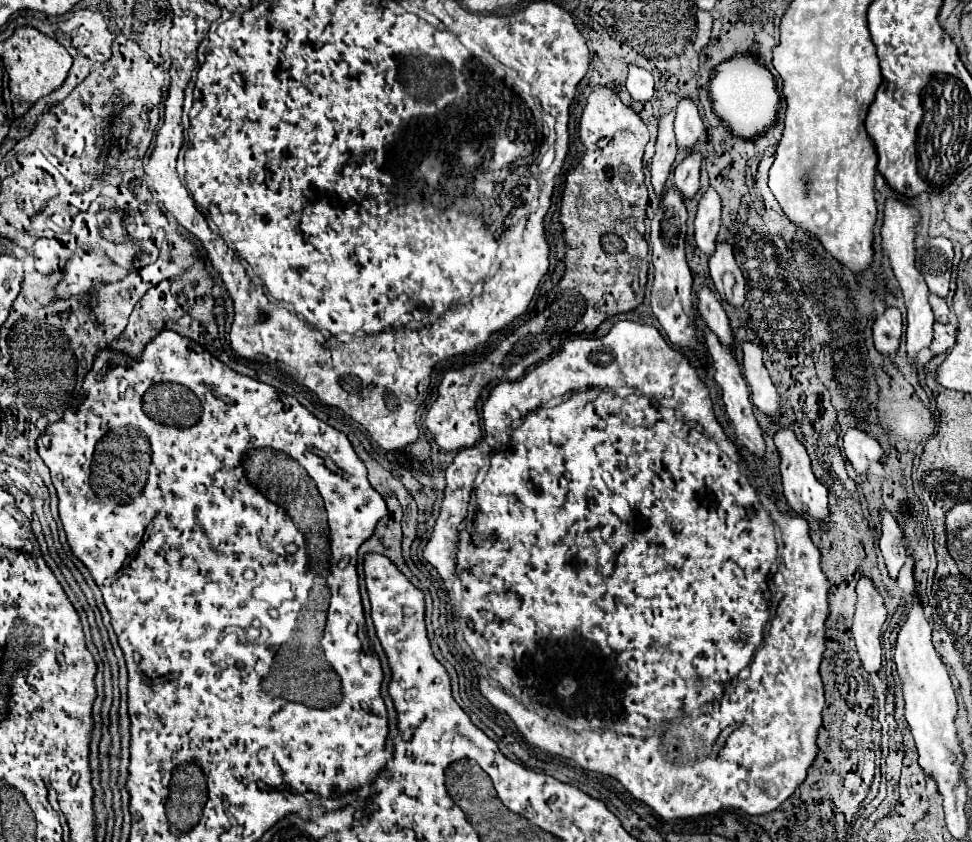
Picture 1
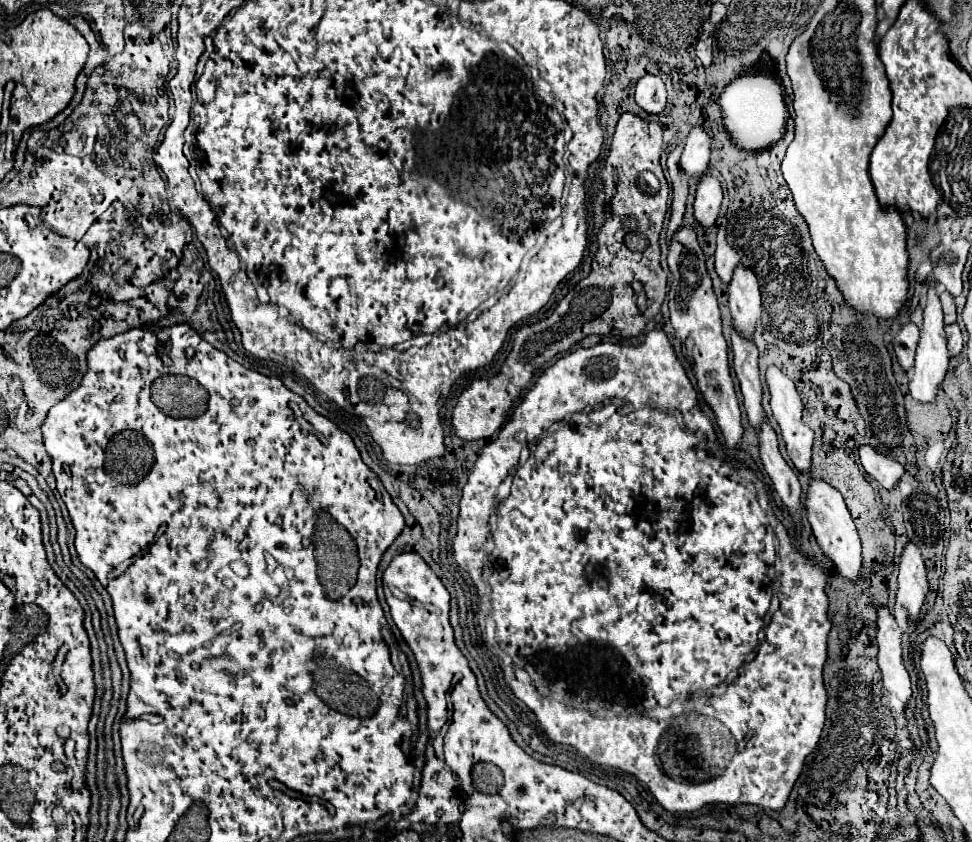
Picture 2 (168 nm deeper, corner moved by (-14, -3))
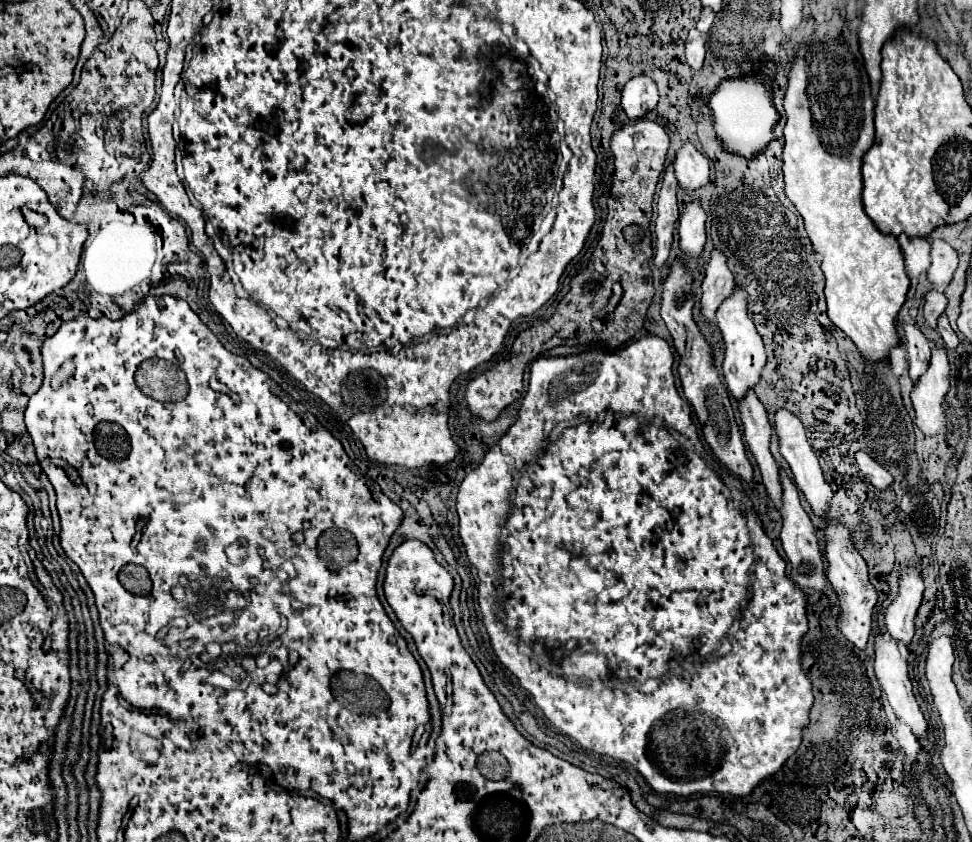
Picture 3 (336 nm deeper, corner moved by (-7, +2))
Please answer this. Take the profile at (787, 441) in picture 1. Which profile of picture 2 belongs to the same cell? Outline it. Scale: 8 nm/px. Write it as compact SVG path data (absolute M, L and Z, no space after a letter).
M812 478L810 488L808 488L808 496L806 496L806 512L808 512L808 520L812 526L812 532L816 536L818 546L822 548L822 552L834 562L834 568L840 576L848 578L850 582L856 582L862 570L862 550L860 550L860 536L858 530L852 522L852 516L842 500L842 494L838 490L834 490L830 484L826 484L824 480Z

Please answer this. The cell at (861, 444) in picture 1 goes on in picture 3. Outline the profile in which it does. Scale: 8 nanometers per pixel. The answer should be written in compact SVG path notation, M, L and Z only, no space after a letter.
M857 451L857 453L855 453L855 459L857 459L857 465L859 465L861 473L865 475L865 479L867 479L871 485L875 485L877 489L887 489L887 487L893 483L891 473L889 473L883 465L879 465L869 453Z

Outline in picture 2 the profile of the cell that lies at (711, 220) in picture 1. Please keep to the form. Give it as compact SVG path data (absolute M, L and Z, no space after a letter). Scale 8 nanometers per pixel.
M720 226L720 230L718 230L718 240L716 240L716 254L714 254L714 258L716 258L716 274L720 276L722 284L728 286L730 280L732 280L732 274L734 274L738 262L740 262L740 258L738 258L738 254L726 244L726 232L724 232L722 226Z

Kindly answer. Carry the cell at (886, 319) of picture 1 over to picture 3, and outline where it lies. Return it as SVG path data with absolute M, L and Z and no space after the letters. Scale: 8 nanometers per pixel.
M903 325L903 333L905 333L905 347L907 347L909 377L913 381L917 381L919 375L929 365L929 359L931 359L931 343L929 343L929 339L915 325Z

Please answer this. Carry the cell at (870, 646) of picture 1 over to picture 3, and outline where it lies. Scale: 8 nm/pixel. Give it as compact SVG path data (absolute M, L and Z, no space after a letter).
M881 633L875 635L875 675L895 715L911 727L915 737L923 737L927 733L927 723L913 695L907 661L897 643Z

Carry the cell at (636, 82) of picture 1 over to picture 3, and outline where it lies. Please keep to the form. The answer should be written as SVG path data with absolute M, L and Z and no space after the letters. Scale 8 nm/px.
M637 75L625 85L621 105L629 119L641 119L657 107L657 101L659 101L659 91L655 81L647 75Z

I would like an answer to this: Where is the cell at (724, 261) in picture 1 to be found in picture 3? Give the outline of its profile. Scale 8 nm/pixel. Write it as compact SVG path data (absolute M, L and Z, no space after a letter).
M737 285L735 291L717 309L717 325L719 325L719 331L725 341L723 377L725 377L729 393L735 399L741 399L749 387L755 387L755 383L759 381L759 373L765 365L765 347L747 313L747 307L749 307L749 293Z

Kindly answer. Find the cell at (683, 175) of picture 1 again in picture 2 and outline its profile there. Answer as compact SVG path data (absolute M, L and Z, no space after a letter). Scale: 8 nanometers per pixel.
M706 174L704 178L700 178L700 184L696 188L694 220L704 228L714 226L720 212L720 204L722 204L722 186L716 178Z

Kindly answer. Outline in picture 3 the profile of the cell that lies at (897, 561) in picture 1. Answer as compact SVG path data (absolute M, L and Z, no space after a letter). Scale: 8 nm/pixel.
M905 567L899 577L899 591L885 611L885 625L889 635L903 645L915 635L915 613L923 599L923 579L915 567Z

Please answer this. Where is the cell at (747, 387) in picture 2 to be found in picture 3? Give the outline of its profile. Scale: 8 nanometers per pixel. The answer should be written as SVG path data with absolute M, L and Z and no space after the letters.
M749 389L749 393L745 393L745 397L739 401L739 413L741 413L741 421L743 421L743 435L761 469L763 485L767 487L769 497L779 507L779 503L781 503L781 485L779 485L779 477L777 477L779 465L773 459L773 455L769 453L769 439L771 439L773 429L767 419L767 411L753 389Z

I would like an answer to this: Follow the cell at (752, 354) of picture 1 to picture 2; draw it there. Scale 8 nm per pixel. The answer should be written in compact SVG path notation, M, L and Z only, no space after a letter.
M770 366L766 370L766 382L768 382L768 388L770 388L770 406L772 406L772 412L774 412L774 418L776 418L778 426L782 430L782 438L786 442L788 458L792 460L792 464L802 474L808 474L810 468L812 468L812 442L814 442L814 432L812 432L812 428L808 428L802 422L802 408L804 408L804 404L802 404L798 392L796 392L796 386L776 366Z

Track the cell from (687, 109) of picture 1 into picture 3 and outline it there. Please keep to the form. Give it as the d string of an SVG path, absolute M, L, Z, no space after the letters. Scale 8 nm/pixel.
M685 141L683 147L675 155L675 177L679 187L689 193L705 185L709 181L709 159L691 143Z

